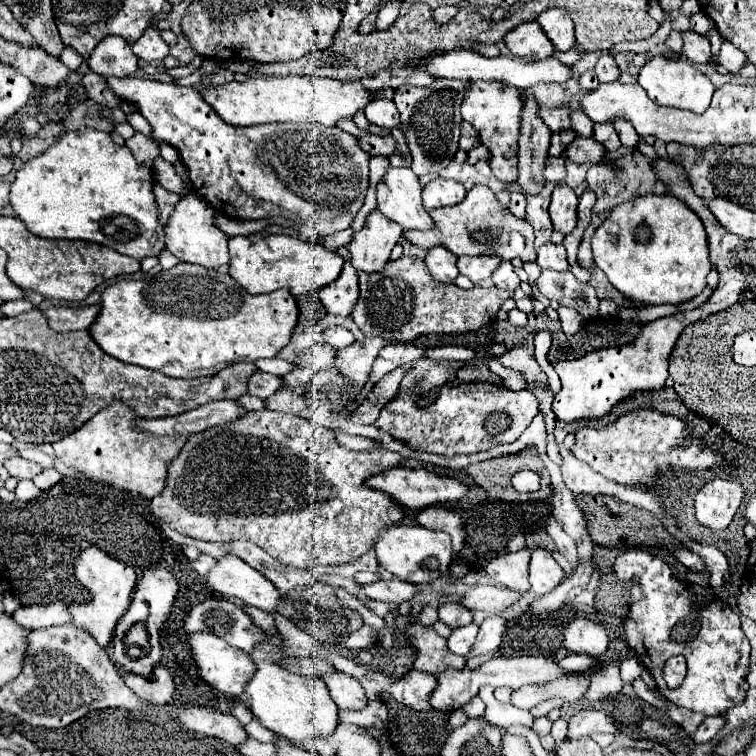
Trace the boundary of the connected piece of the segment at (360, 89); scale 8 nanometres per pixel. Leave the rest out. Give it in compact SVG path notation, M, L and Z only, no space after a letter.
M249 77L247 81L231 81L221 87L209 87L201 91L203 99L215 109L215 113L235 127L261 125L261 123L319 123L335 127L339 119L351 119L357 111L373 99L369 89L361 81L343 83L335 79L319 77Z

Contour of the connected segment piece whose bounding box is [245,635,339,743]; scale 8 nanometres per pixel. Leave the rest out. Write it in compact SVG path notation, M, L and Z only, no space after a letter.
M267 635L265 641L253 651L253 661L257 663L255 677L245 687L245 697L249 701L251 713L261 721L263 727L271 729L275 735L285 737L295 743L315 741L319 737L333 735L337 721L337 705L331 699L327 685L320 678L301 677L283 667L277 667L275 661L285 657L283 651L283 637L281 635Z

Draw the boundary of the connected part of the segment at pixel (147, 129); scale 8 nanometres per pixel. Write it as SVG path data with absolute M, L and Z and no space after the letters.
M133 112L129 114L127 117L127 121L135 129L135 131L144 133L158 144L161 142L160 140L154 138L151 126L139 112Z

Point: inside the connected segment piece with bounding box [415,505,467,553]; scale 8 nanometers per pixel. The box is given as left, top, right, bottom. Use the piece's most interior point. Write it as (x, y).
(434, 517)

